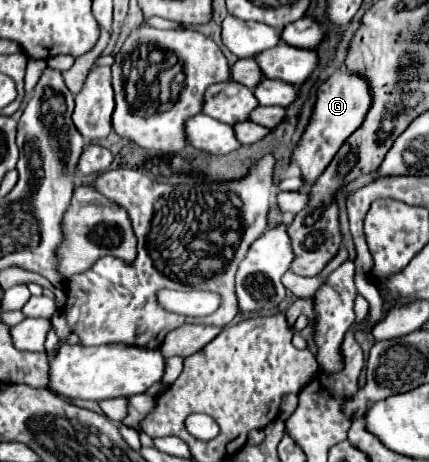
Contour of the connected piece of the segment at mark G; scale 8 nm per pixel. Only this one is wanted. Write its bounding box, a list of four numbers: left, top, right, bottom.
[291,67,373,193]

